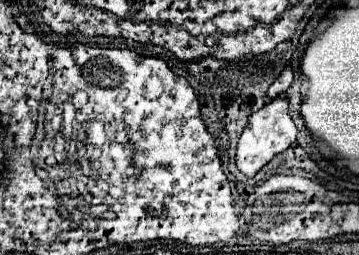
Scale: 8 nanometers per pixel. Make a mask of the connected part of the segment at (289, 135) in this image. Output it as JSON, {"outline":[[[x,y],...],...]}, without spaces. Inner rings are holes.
{"outline":[[[277,96],[267,106],[263,106],[261,110],[249,116],[249,122],[237,142],[235,162],[239,172],[245,176],[255,176],[275,154],[287,150],[295,142],[295,138],[297,138],[297,128],[289,116],[289,100],[283,96]]]}

